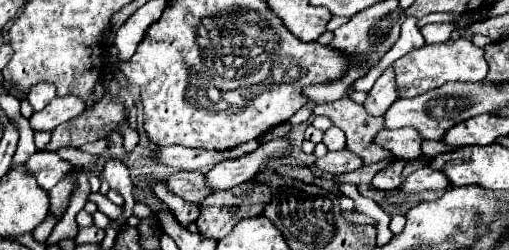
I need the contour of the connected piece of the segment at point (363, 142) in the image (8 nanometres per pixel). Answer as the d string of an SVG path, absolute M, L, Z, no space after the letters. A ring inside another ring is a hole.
M342 99L340 103L316 107L314 115L330 117L332 123L344 131L346 147L360 155L364 159L364 165L392 157L392 151L374 143L378 131L384 129L384 119L368 115L366 109L352 99Z

